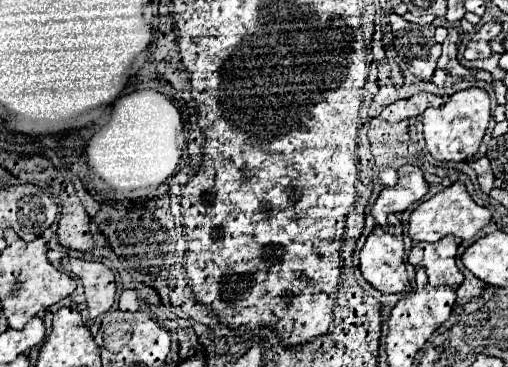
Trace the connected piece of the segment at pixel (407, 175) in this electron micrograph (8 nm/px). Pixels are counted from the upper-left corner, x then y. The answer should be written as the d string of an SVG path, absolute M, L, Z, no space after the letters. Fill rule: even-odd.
M404 165L398 169L398 177L398 185L384 187L372 207L372 217L378 225L384 225L390 213L406 211L412 203L422 201L428 193L428 183L424 181L420 167Z

